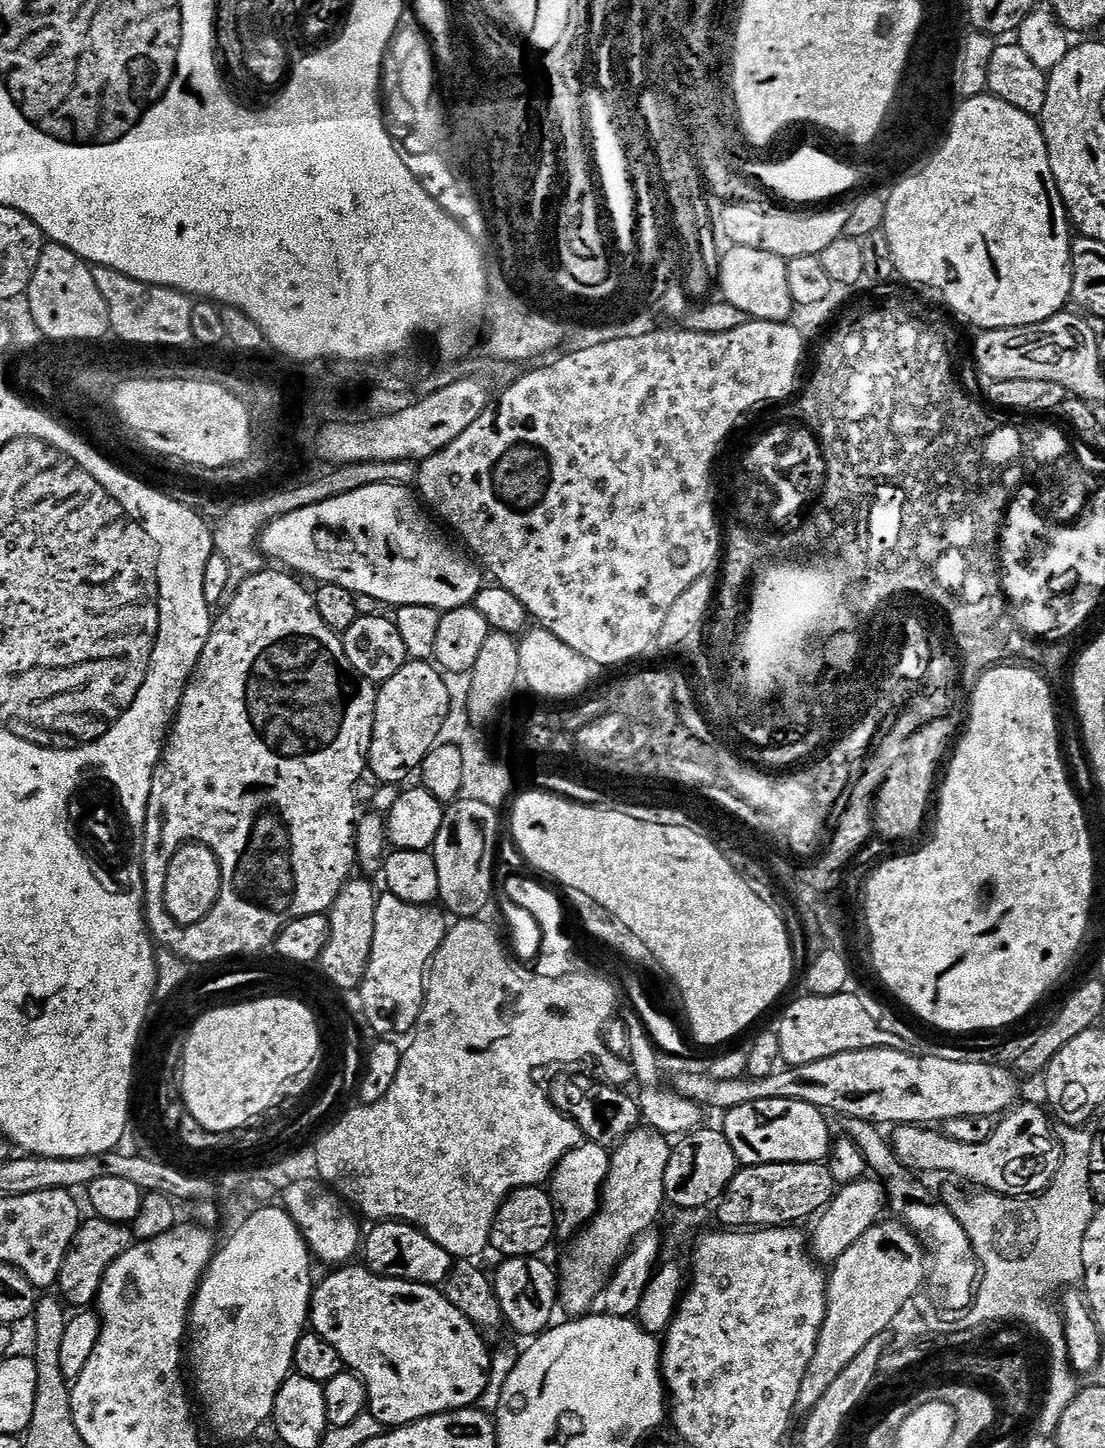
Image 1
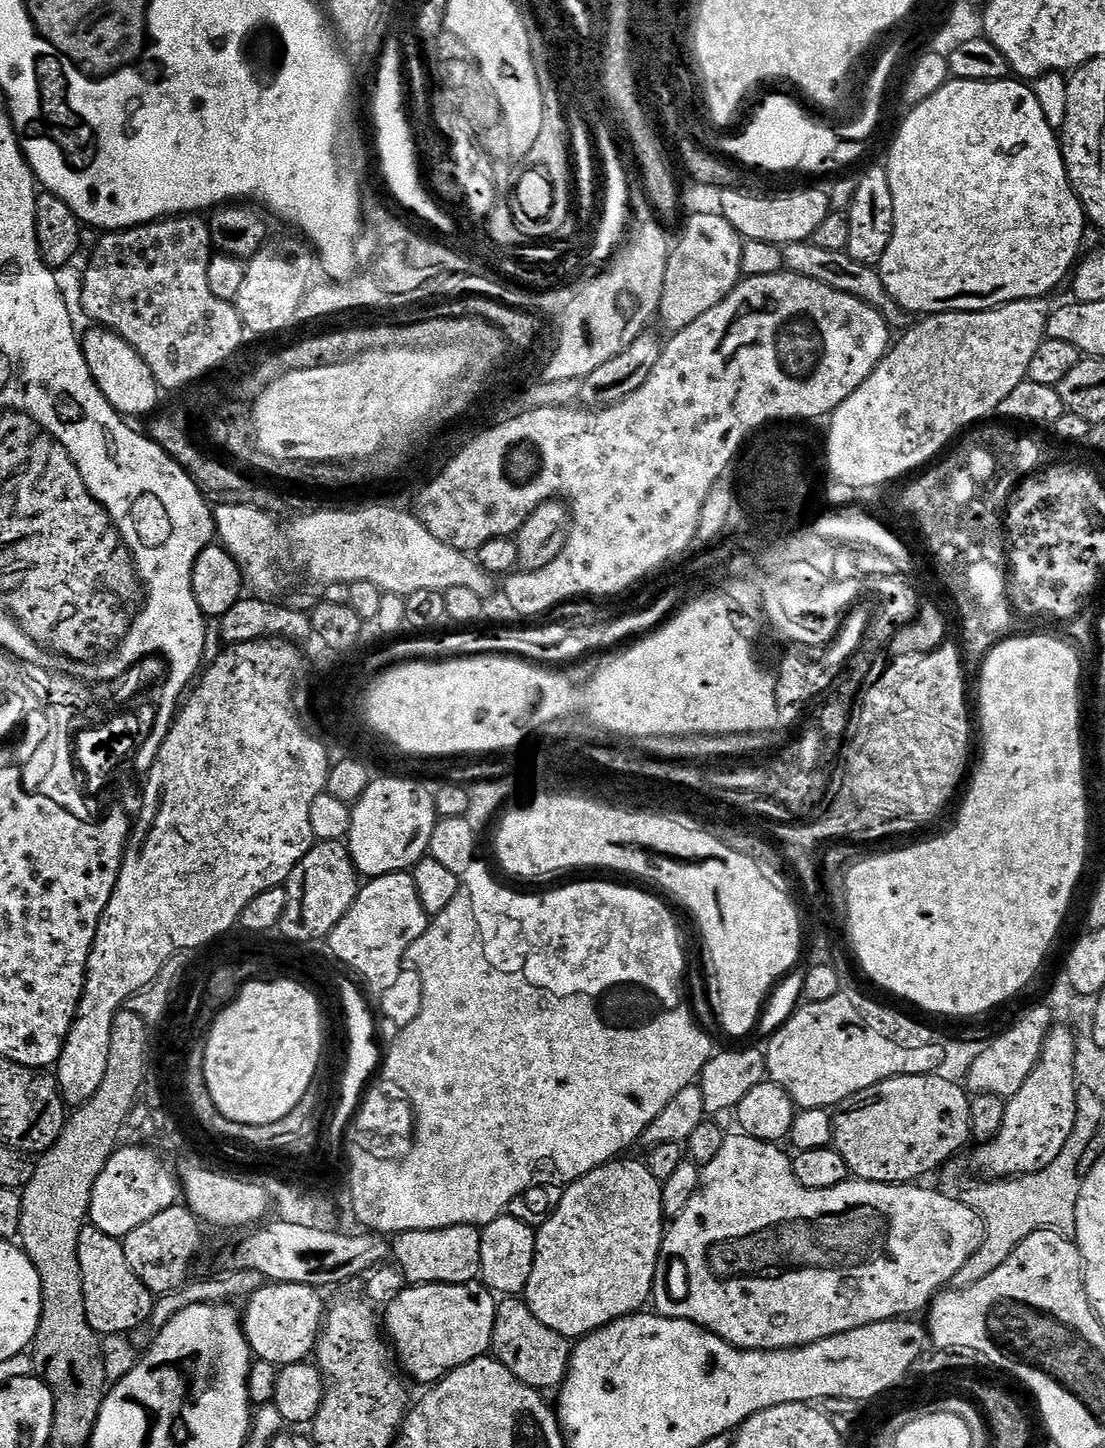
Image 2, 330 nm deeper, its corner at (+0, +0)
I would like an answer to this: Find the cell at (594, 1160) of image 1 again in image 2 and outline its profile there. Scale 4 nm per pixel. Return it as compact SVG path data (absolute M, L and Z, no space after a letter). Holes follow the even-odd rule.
M617 1158L610 1164L604 1164L601 1168L590 1170L580 1180L571 1181L568 1188L557 1199L556 1207L552 1210L552 1216L545 1224L539 1225L536 1233L536 1253L534 1254L534 1266L530 1270L530 1282L525 1286L522 1299L528 1309L546 1326L551 1332L559 1336L579 1338L588 1336L591 1332L597 1332L604 1324L614 1322L623 1316L630 1316L633 1312L639 1312L649 1303L652 1294L652 1283L654 1282L654 1270L660 1257L660 1243L664 1241L666 1231L666 1215L663 1208L663 1196L661 1193L661 1181L656 1180L647 1165L640 1160L624 1160Z

